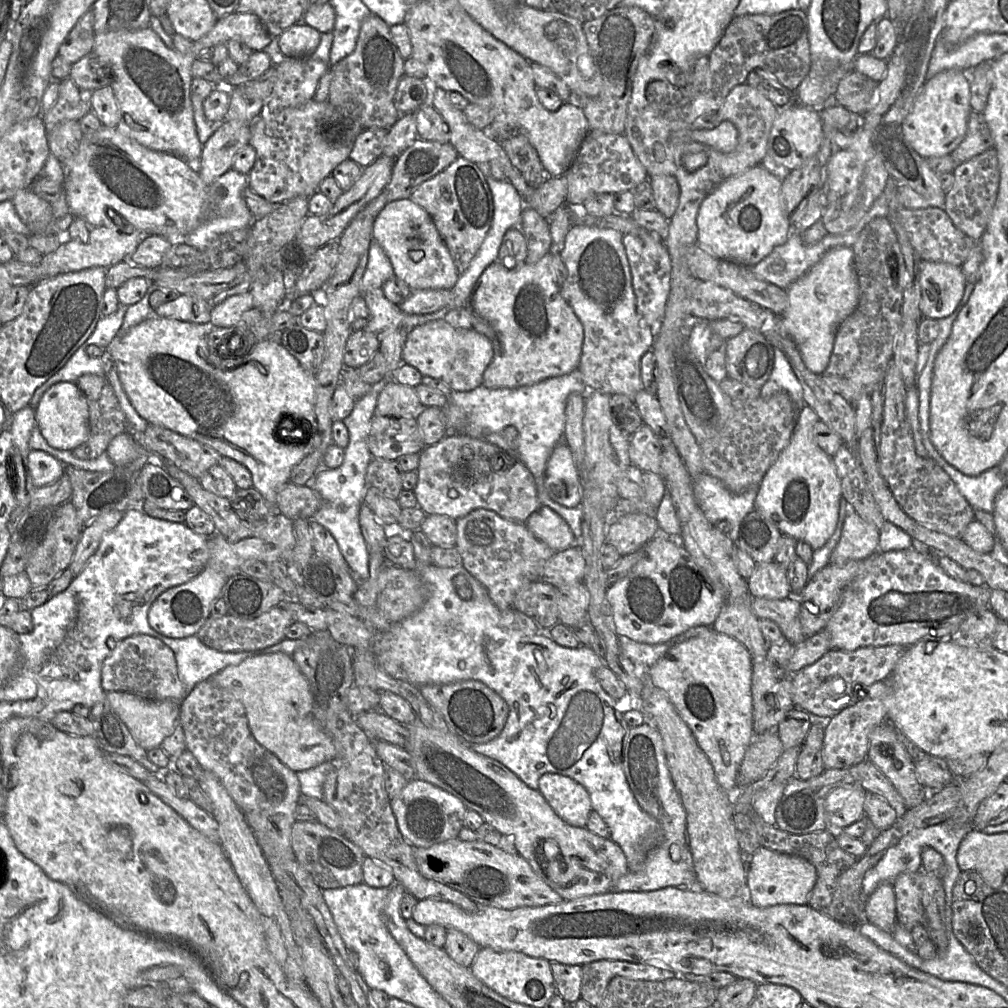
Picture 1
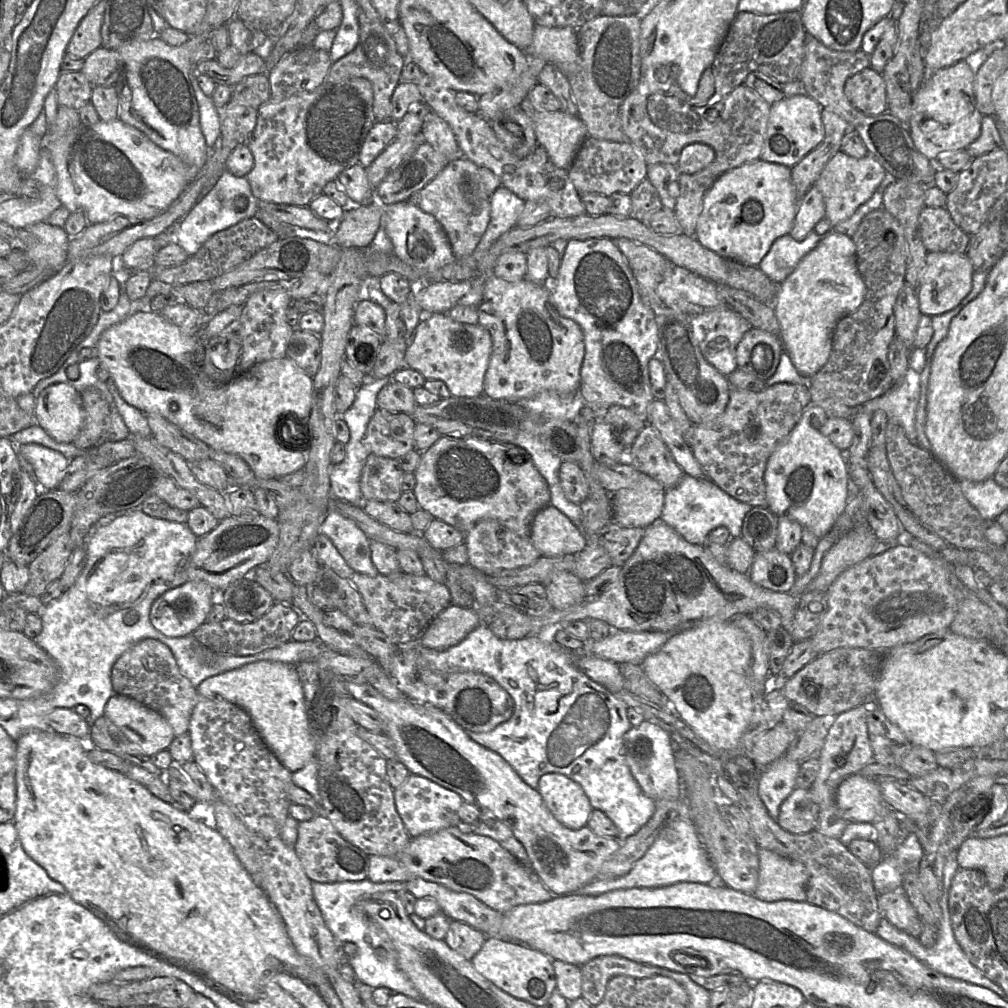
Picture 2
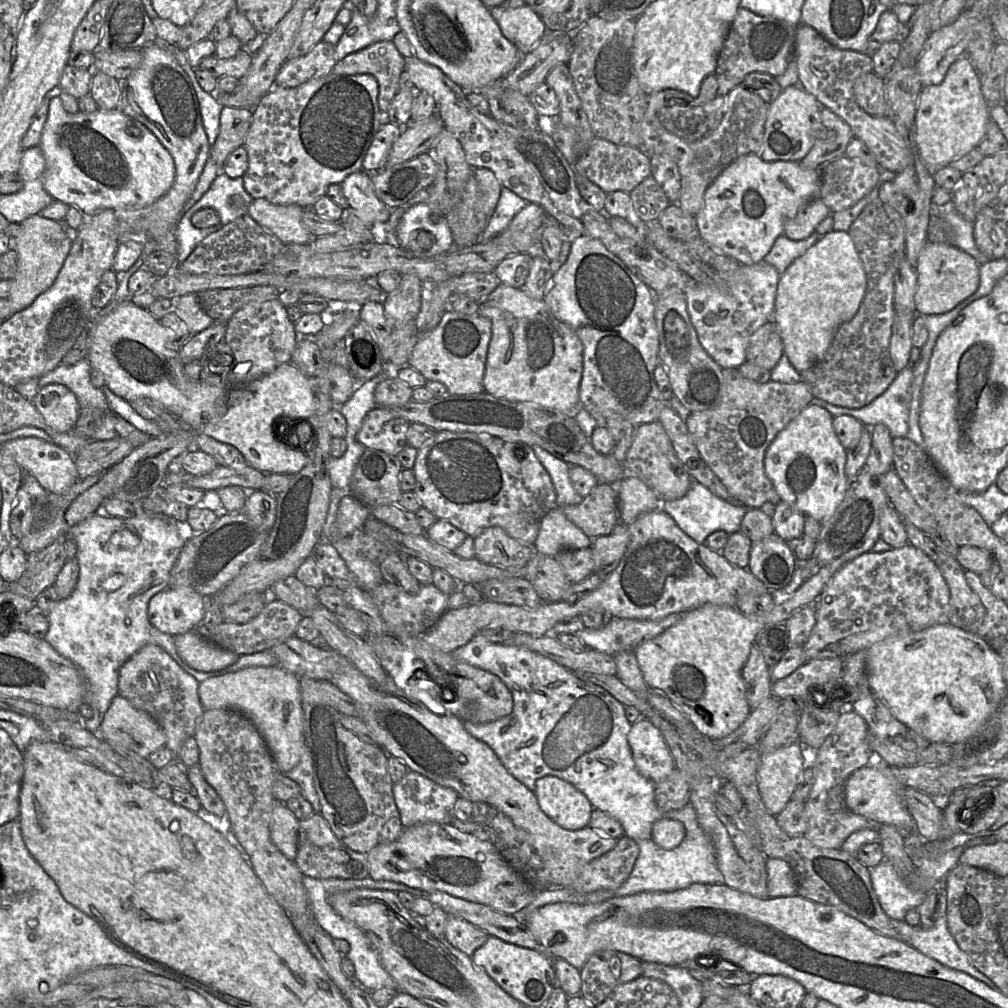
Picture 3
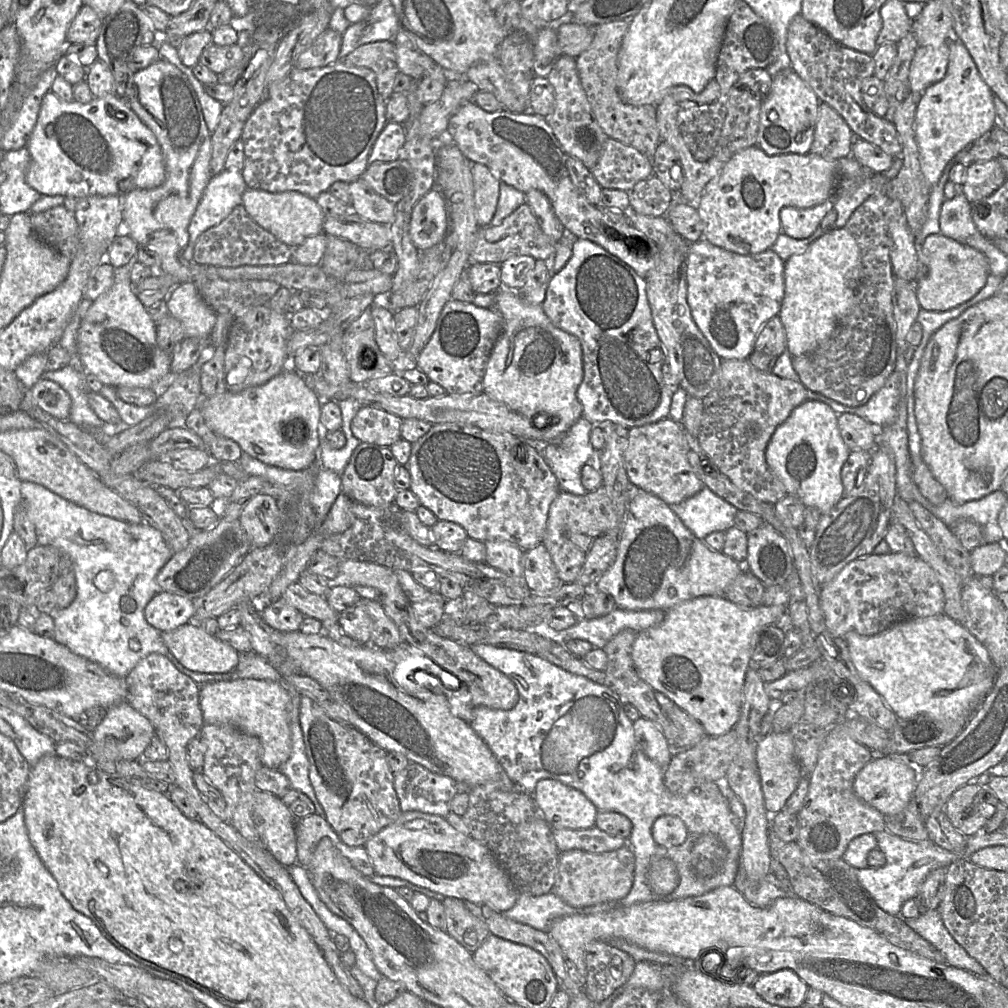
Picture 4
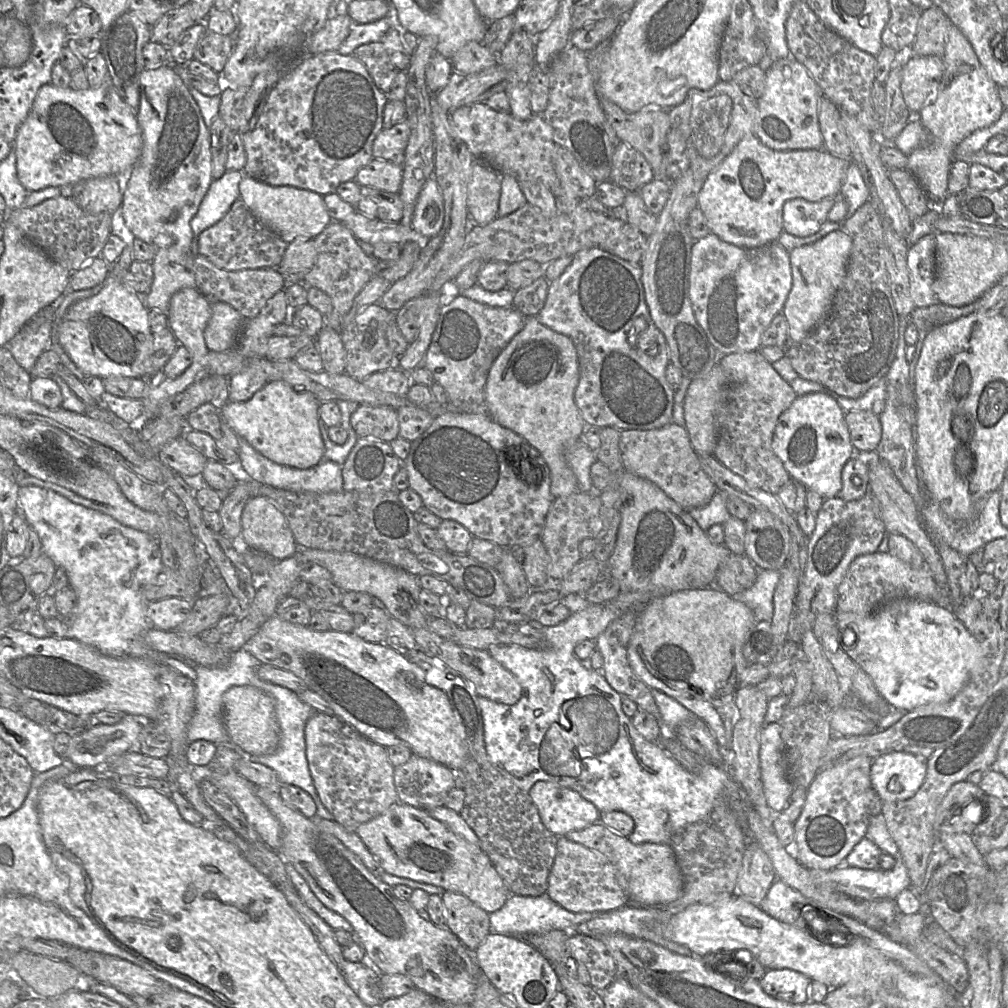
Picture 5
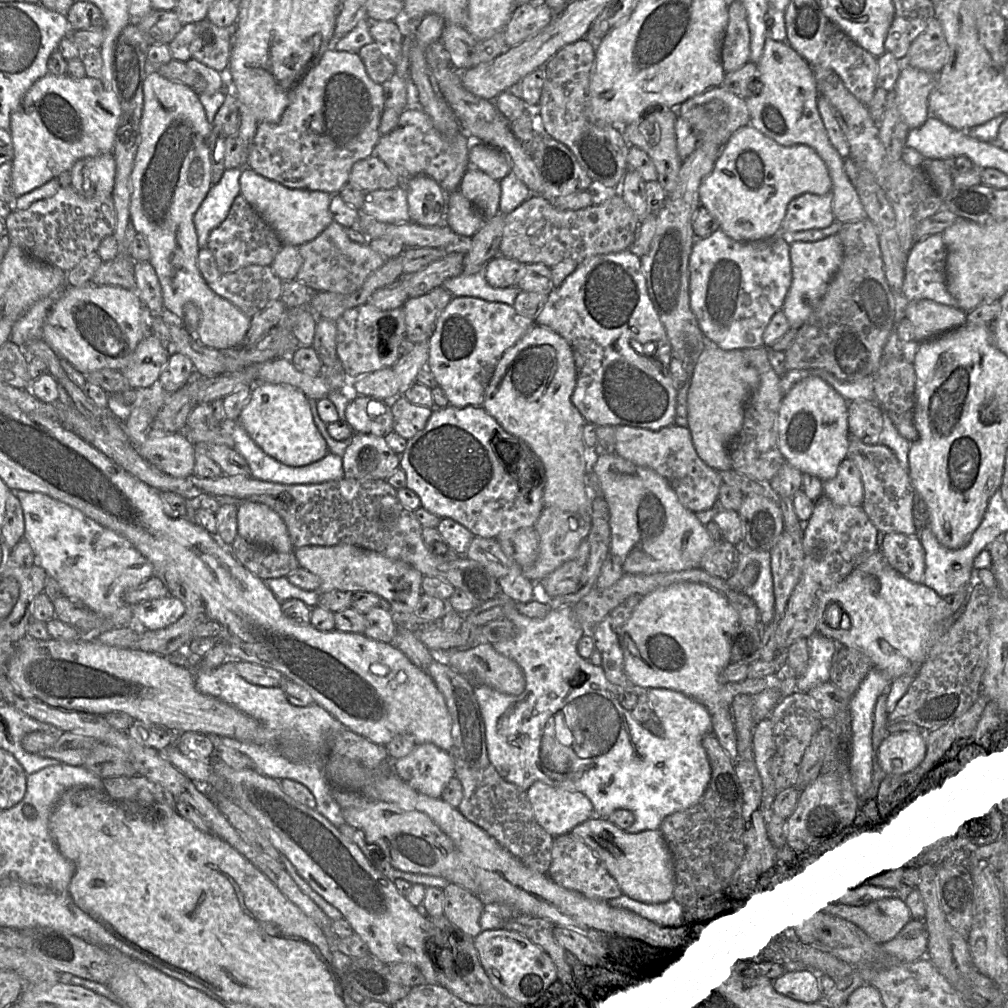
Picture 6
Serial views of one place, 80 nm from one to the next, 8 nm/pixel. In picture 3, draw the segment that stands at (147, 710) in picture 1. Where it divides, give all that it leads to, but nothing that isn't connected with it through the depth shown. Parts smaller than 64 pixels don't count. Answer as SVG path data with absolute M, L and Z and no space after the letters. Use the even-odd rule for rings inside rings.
M120 695L112 700L97 733L105 741L121 743L144 758L166 746L160 724Z

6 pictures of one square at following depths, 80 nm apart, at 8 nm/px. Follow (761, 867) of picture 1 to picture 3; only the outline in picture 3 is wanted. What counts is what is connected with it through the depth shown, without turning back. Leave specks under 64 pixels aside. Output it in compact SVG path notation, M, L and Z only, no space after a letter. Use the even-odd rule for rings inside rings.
M779 858L766 859L768 898L797 895L797 882L791 866Z

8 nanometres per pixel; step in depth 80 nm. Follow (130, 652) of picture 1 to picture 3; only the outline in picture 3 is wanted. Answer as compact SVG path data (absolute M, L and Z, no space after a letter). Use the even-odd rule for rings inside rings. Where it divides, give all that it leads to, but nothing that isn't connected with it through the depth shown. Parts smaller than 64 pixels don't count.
M149 644L131 656L119 670L118 695L126 698L133 706L151 715L162 727L166 735L166 747L179 763L178 755L183 743L194 737L197 726L204 713L199 698L197 680L186 673L172 657L161 647Z

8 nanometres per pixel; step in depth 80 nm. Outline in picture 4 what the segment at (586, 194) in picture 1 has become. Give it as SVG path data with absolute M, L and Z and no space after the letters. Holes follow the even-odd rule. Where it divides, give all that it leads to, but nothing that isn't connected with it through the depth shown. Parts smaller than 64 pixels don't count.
M608 138L603 144L597 164L590 171L601 188L630 192L638 182L653 175L653 166L651 160L634 147Z

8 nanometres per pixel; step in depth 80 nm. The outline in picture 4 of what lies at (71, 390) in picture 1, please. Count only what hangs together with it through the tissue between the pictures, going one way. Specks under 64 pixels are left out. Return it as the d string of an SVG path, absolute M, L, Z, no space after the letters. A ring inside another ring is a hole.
M40 378L30 389L30 397L50 416L58 420L69 420L71 397L59 384Z

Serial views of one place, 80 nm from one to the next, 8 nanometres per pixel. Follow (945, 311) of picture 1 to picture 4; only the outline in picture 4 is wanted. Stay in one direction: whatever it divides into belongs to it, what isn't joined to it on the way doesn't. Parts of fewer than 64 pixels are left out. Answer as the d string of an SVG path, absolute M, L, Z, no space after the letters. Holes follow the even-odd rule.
M941 233L930 234L917 247L920 278L915 282L921 309L947 311L973 298L986 284L990 266L986 256Z

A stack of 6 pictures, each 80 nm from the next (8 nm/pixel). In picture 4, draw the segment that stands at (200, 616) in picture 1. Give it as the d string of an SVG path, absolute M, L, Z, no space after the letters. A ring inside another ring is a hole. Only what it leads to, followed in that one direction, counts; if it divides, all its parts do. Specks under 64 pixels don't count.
M163 591L156 593L144 609L146 621L161 632L188 624L194 613L193 600Z

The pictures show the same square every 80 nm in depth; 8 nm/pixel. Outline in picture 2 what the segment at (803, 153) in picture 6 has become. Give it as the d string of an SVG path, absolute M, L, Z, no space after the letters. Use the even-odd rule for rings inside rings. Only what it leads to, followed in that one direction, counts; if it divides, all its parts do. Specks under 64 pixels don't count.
M759 159L723 174L705 195L697 240L724 258L758 267L773 243L793 228L799 204L791 171L787 166Z

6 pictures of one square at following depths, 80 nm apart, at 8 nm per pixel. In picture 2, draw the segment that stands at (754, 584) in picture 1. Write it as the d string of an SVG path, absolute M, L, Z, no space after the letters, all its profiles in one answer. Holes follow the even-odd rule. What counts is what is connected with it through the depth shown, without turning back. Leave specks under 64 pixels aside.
M775 547L768 551L756 552L749 577L764 588L788 593L797 575L791 556Z

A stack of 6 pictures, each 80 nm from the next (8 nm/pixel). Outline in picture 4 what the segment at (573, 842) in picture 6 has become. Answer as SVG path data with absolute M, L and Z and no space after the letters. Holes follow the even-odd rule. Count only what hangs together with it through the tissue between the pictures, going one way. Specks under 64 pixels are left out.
M626 843L617 850L593 854L582 850L559 852L553 893L575 908L598 903L619 902L631 890L634 881L635 856Z

